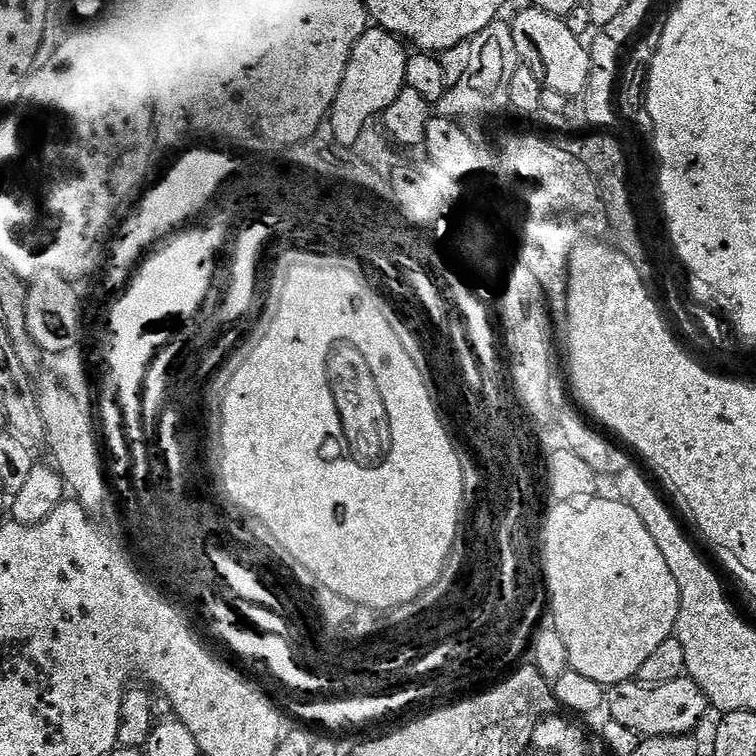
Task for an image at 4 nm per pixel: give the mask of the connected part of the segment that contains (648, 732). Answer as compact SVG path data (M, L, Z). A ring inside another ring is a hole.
M685 675L674 682L666 682L666 686L653 688L635 679L611 685L606 692L606 712L614 722L630 726L630 730L637 732L641 738L686 736L697 731L695 728L703 722L704 715L710 712L710 705L704 691Z

